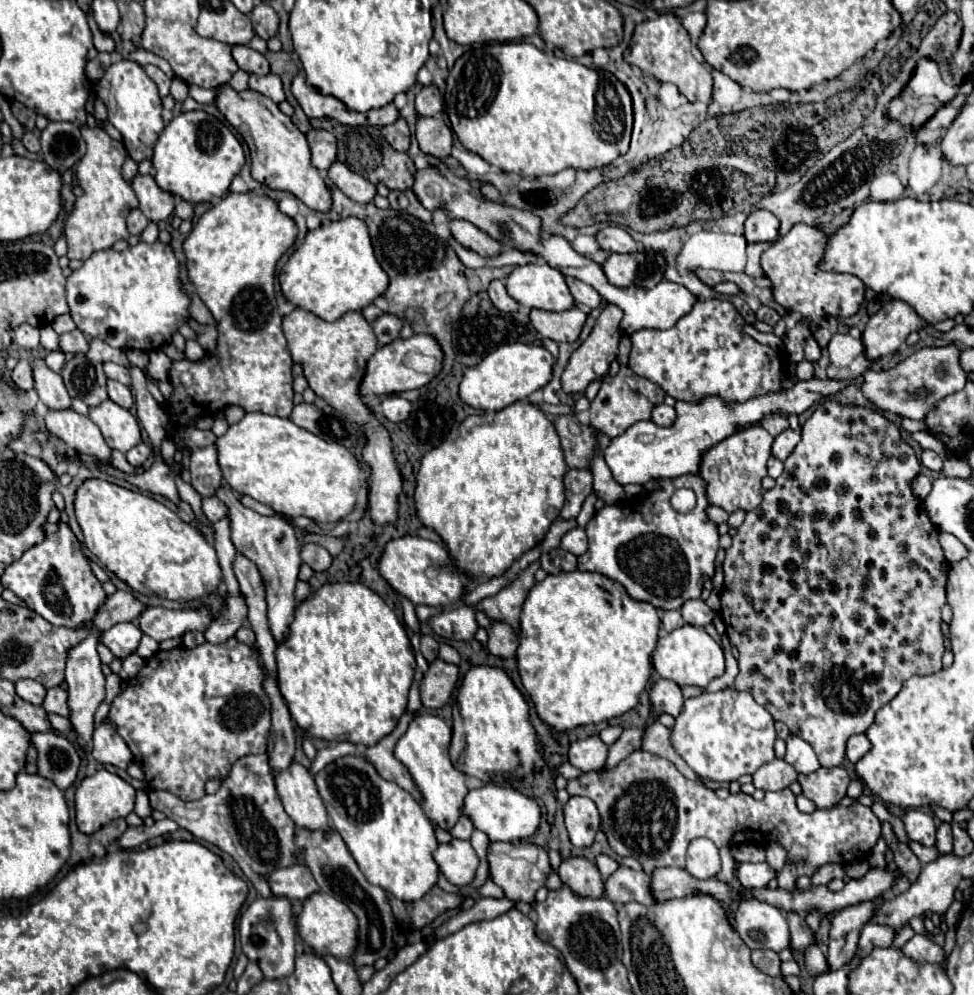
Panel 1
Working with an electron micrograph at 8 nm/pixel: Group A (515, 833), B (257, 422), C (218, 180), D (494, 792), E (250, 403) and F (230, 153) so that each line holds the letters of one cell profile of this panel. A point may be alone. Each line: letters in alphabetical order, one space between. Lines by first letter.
A D
B
C F
E

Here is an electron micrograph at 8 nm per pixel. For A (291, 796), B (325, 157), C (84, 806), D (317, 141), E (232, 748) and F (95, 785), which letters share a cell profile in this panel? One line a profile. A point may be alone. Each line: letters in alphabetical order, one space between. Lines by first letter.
A
B D
C F
E

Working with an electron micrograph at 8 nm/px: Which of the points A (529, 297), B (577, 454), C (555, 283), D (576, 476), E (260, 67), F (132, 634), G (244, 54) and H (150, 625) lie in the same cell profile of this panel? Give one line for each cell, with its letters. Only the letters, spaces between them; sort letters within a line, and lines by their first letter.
A C
B
D
E G
F
H

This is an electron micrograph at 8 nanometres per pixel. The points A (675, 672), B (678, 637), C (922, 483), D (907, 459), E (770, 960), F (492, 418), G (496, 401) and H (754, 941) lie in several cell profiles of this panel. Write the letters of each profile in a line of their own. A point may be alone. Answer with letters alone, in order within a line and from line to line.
A B
C
D
E
F
G
H

